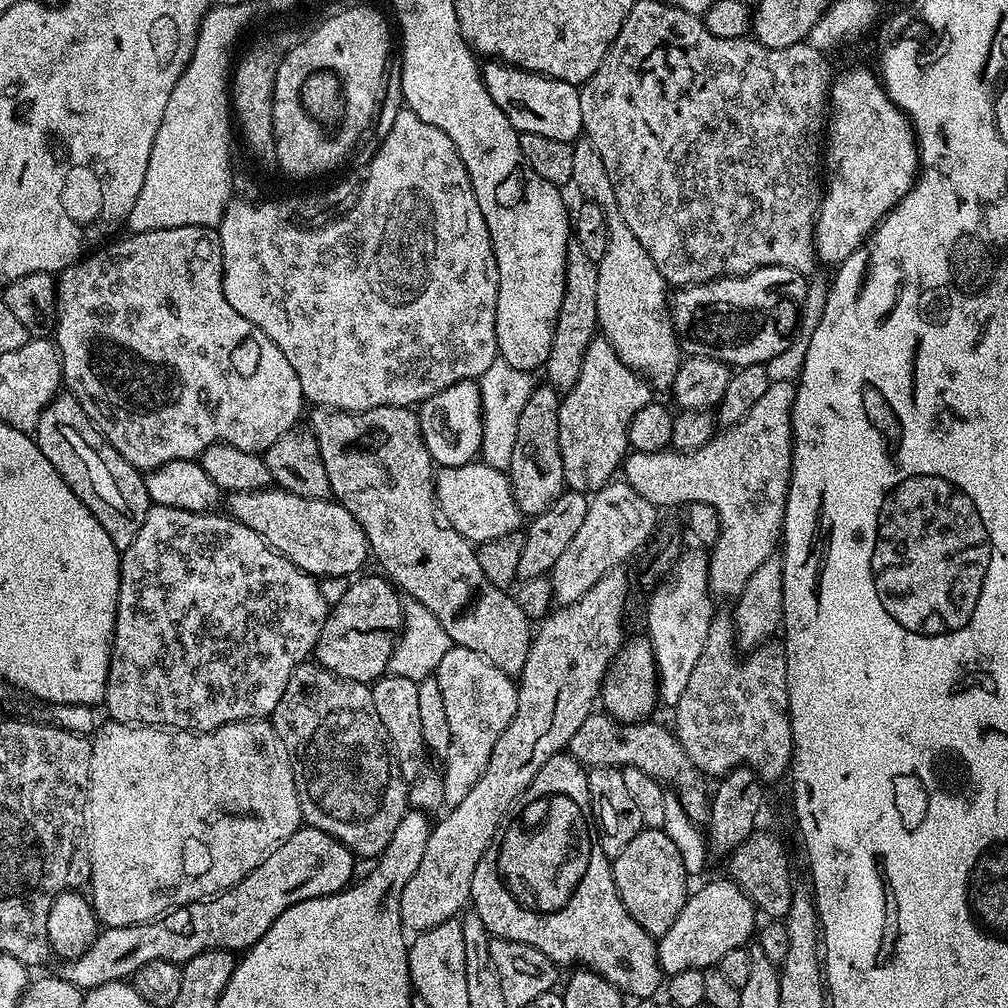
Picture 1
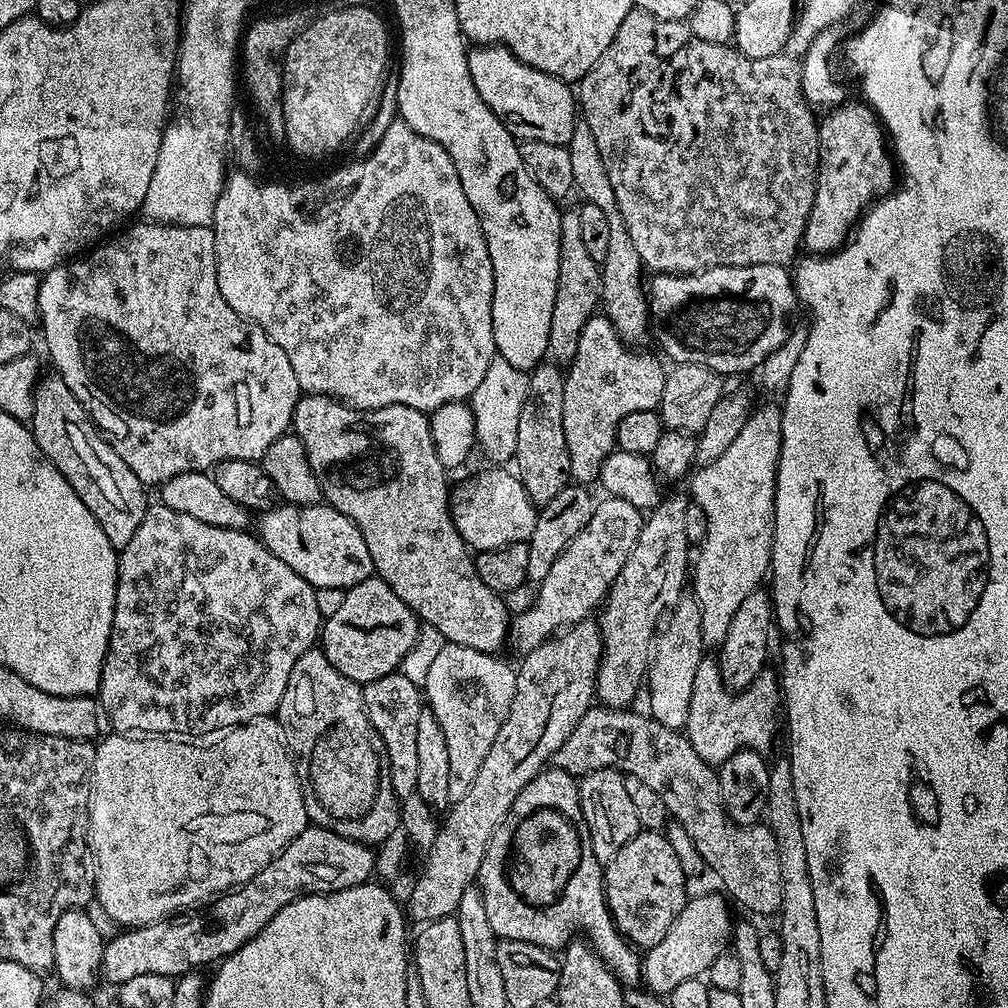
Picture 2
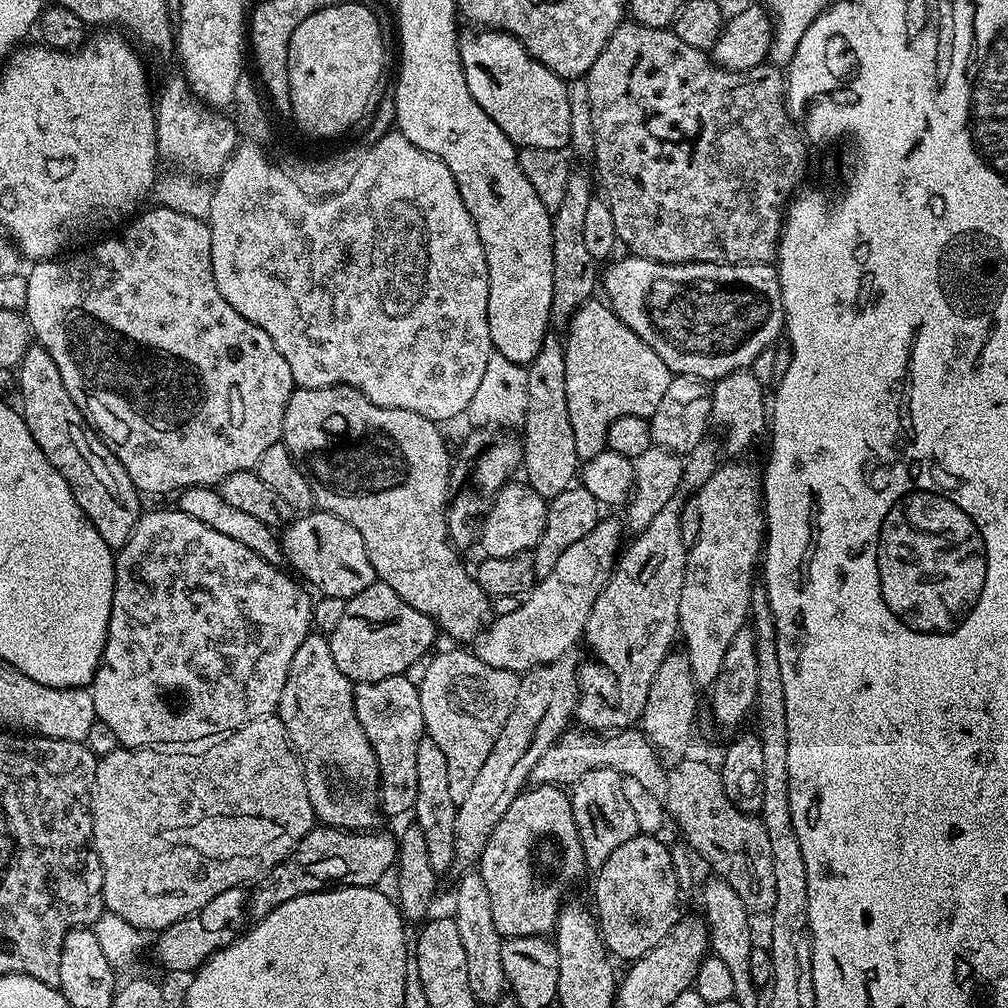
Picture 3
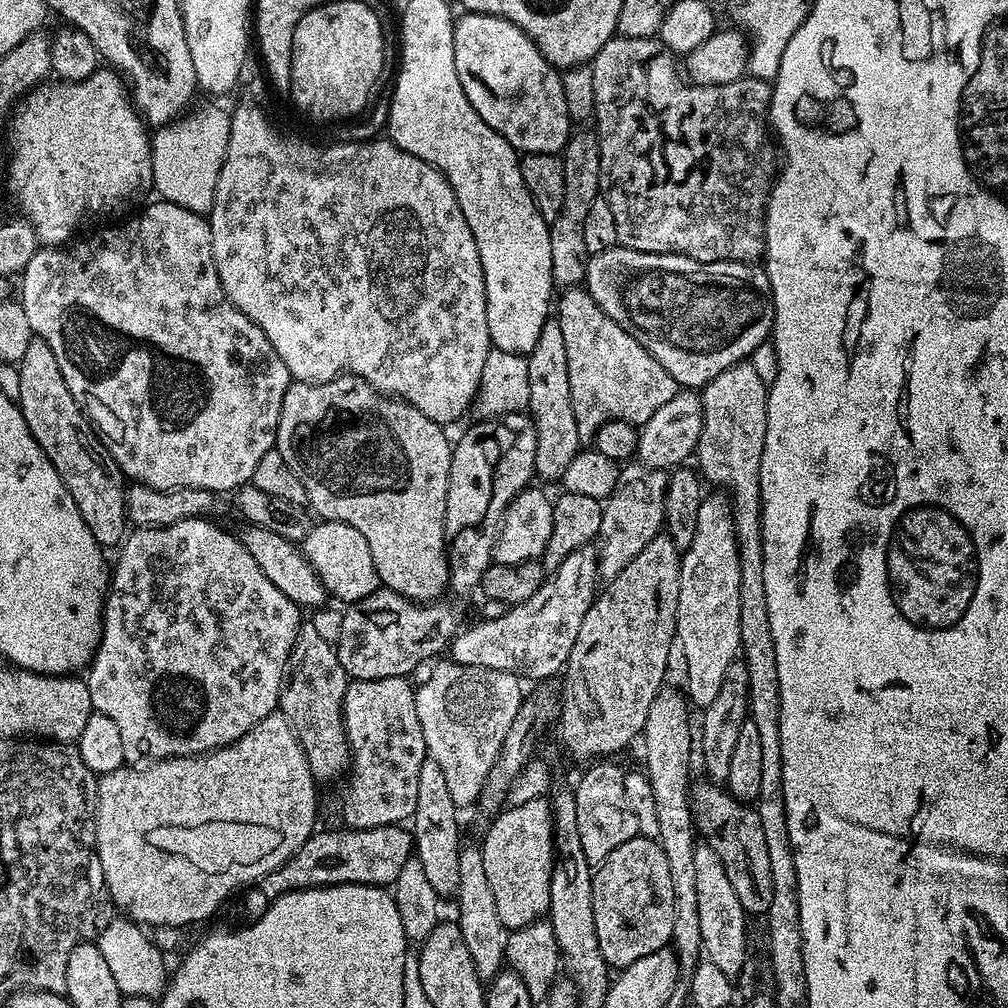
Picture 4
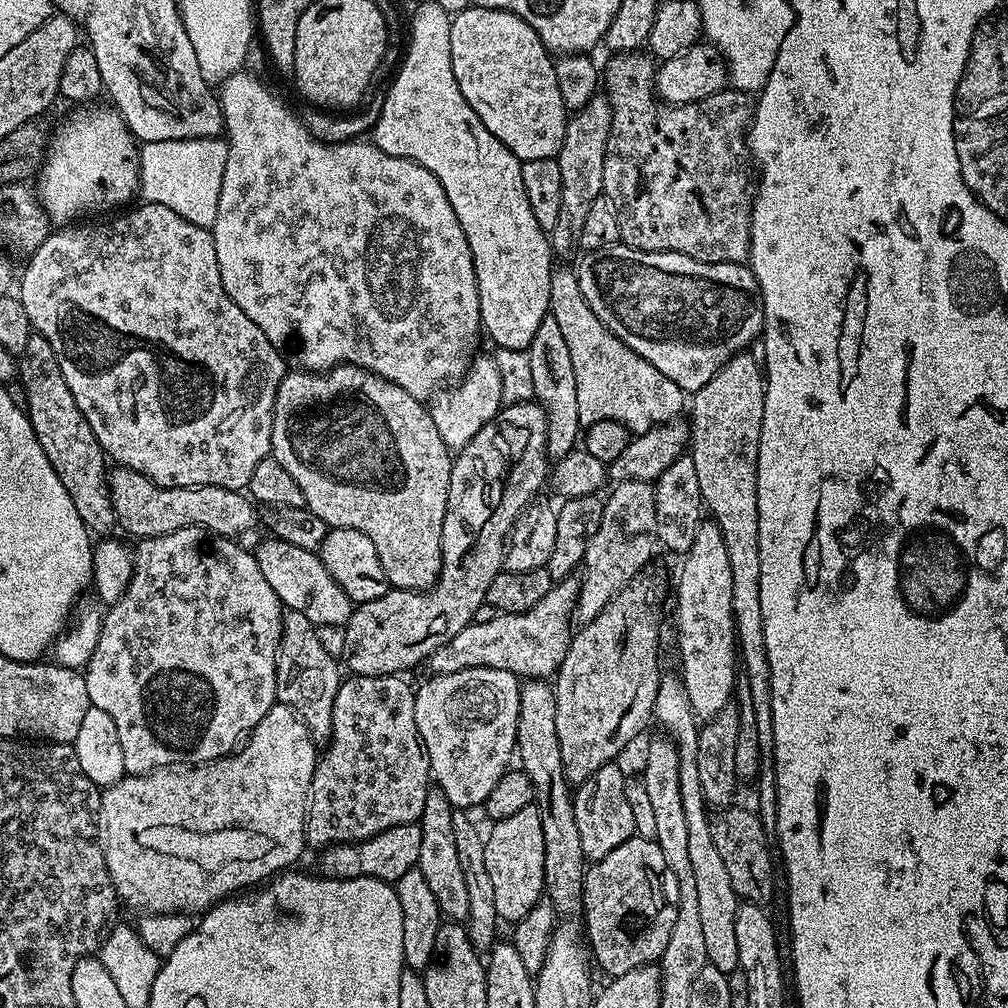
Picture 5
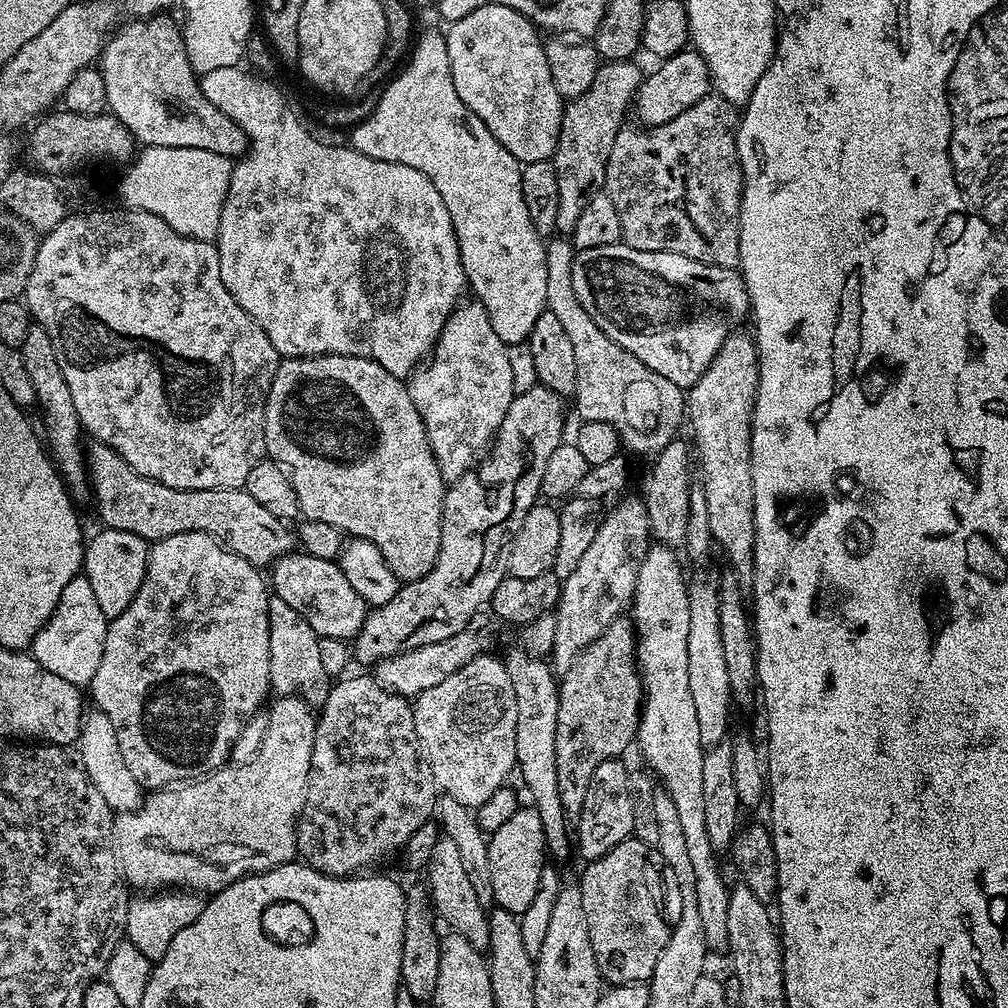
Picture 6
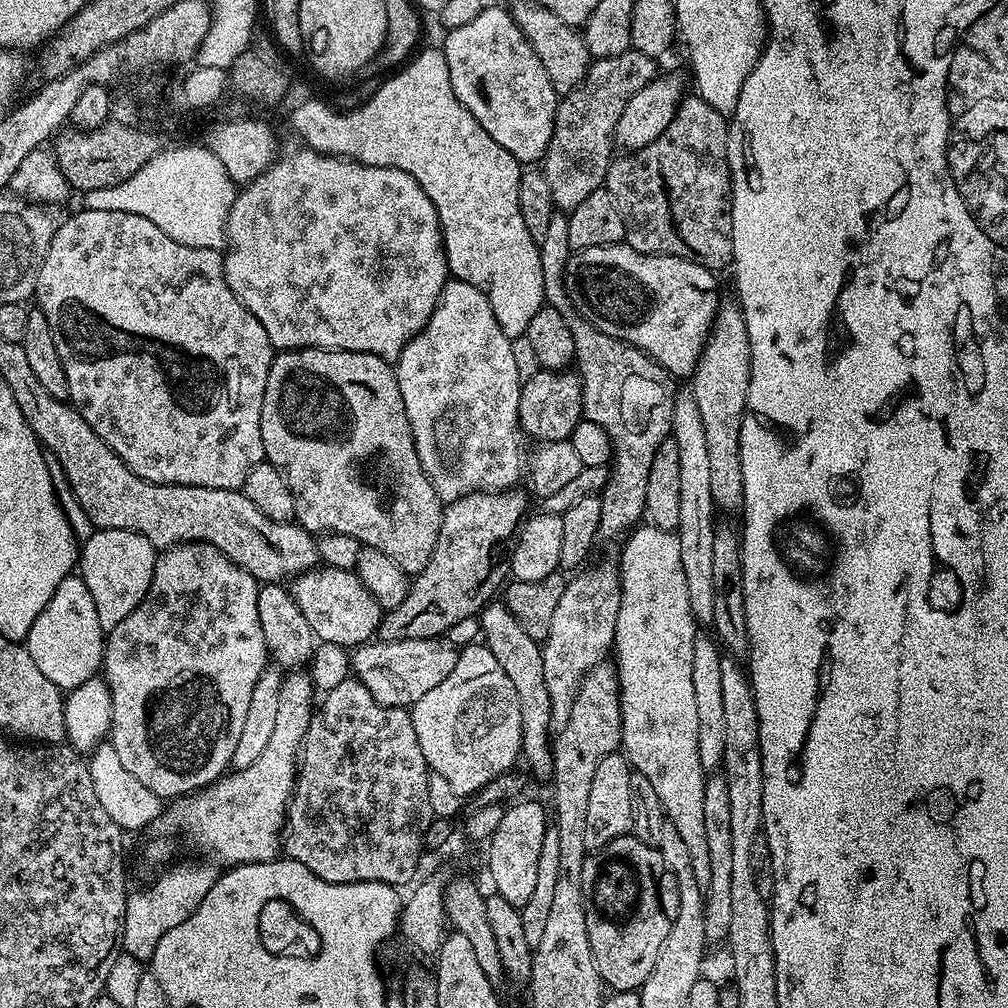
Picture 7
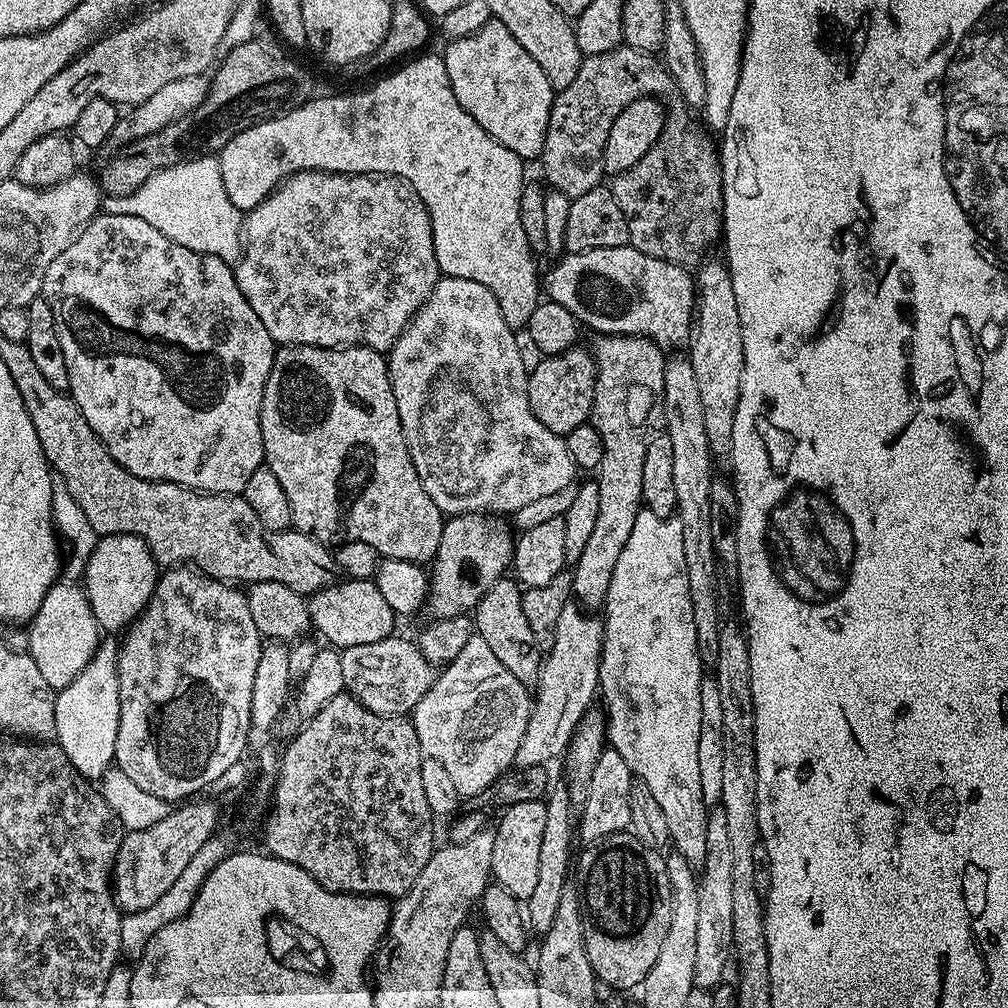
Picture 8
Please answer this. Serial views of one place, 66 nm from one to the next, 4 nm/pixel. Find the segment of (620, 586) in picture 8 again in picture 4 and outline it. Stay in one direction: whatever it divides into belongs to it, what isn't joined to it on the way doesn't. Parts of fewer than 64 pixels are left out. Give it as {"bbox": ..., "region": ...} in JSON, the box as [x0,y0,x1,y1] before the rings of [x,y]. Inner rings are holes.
{"bbox":[694,842,750,977],"region":[[[707,842],[697,843],[694,850],[694,890],[698,890],[698,923],[702,929],[703,955],[722,974],[737,977],[744,963],[750,960],[748,954],[748,920],[742,902],[738,902],[738,894],[734,894],[734,886],[730,886],[730,878],[726,878],[726,866],[722,866],[722,858],[714,854]]]}

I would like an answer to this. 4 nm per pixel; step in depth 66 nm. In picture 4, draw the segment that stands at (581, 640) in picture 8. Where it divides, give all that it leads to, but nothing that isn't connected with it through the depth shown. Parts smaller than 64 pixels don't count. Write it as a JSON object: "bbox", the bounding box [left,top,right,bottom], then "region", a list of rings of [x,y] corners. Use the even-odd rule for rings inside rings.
{"bbox":[598,462,669,581],"region":[[[628,462],[619,469],[611,496],[603,501],[602,526],[598,537],[600,575],[610,581],[620,574],[646,544],[665,527],[664,511],[668,493],[669,473],[662,468],[648,468],[639,462]]]}

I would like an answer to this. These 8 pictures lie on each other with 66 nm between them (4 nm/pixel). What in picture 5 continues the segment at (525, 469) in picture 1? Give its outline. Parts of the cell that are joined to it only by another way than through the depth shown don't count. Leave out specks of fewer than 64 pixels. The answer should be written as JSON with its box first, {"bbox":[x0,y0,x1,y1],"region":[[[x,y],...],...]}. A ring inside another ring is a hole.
{"bbox":[526,314,582,461],"region":[[[551,314],[542,318],[542,326],[538,326],[534,342],[530,342],[526,351],[530,358],[530,371],[534,381],[534,400],[544,407],[548,419],[548,455],[553,461],[558,461],[577,447],[582,436],[582,425],[578,418],[578,382],[574,382],[570,349],[566,346],[558,321]]]}

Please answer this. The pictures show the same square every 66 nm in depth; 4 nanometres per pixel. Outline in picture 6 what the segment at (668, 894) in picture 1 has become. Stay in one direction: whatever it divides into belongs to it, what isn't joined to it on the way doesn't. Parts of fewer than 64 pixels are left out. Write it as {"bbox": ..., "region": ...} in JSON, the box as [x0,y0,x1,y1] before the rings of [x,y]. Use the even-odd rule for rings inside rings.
{"bbox":[578,838,670,986],"region":[[[629,838],[618,842],[614,850],[602,854],[602,858],[591,861],[585,868],[588,869],[578,877],[578,883],[601,977],[612,986],[651,981],[654,966],[658,966],[658,954],[662,954],[670,931],[669,921],[664,921],[664,912],[660,909],[662,861],[659,855],[642,841]]]}

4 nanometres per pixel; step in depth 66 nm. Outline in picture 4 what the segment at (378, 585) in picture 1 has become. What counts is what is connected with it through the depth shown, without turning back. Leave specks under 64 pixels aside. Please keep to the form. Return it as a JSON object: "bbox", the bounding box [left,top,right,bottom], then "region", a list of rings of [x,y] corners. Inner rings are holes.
{"bbox":[335,586,460,680],"region":[[[383,586],[374,594],[362,598],[355,610],[344,612],[342,634],[336,639],[335,649],[338,662],[352,680],[377,680],[378,678],[407,677],[423,660],[436,656],[452,643],[460,624],[460,612],[452,604],[445,602],[417,602],[407,600],[402,594]]]}

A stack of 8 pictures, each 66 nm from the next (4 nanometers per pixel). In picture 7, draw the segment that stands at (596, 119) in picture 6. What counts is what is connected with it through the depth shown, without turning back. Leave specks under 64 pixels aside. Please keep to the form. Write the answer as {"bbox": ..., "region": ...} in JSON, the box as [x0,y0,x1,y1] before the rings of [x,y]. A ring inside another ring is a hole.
{"bbox":[542,50,658,214],"region":[[[635,50],[622,54],[614,54],[614,58],[593,59],[588,65],[586,78],[569,92],[559,97],[554,118],[554,134],[550,138],[548,152],[542,161],[542,171],[550,182],[550,194],[554,198],[557,209],[567,214],[572,212],[584,199],[590,198],[594,190],[604,187],[604,179],[608,173],[608,165],[614,156],[614,137],[618,126],[618,114],[622,114],[626,102],[642,90],[658,75],[657,61],[651,56]]]}

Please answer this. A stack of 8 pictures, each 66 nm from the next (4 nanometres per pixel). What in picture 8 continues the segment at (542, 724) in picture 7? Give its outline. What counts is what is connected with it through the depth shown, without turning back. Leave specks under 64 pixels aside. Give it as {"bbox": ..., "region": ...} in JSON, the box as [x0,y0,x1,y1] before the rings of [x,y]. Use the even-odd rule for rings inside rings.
{"bbox":[474,578,542,686],"region":[[[501,578],[486,590],[486,594],[474,609],[475,635],[490,646],[490,650],[518,678],[518,682],[532,686],[535,685],[540,665],[542,663],[542,650],[534,638],[534,630],[530,630],[530,622],[526,622],[526,614],[522,611],[522,598],[524,593],[521,585],[512,578]]]}

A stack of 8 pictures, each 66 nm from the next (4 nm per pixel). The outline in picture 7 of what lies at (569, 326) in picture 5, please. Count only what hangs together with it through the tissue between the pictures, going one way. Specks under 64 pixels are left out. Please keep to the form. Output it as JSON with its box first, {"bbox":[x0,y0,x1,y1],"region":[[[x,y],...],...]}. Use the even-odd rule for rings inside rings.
{"bbox":[538,210,678,541],"region":[[[559,210],[553,213],[546,238],[538,243],[547,307],[558,310],[558,314],[566,318],[566,326],[570,326],[570,334],[574,338],[574,364],[582,382],[583,419],[598,422],[598,426],[610,434],[612,462],[606,486],[598,494],[602,502],[602,522],[598,522],[598,537],[601,541],[612,540],[615,536],[623,537],[645,519],[650,462],[654,462],[654,450],[658,450],[658,446],[672,431],[678,388],[672,385],[675,384],[673,377],[658,362],[651,360],[633,344],[598,330],[572,305],[564,281],[564,268],[573,253],[570,226],[565,213]]]}

